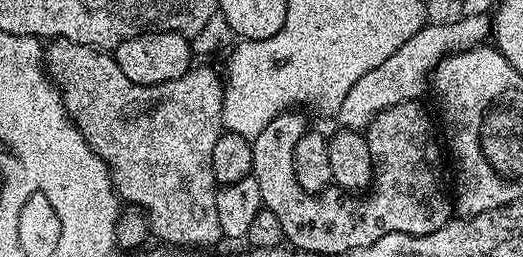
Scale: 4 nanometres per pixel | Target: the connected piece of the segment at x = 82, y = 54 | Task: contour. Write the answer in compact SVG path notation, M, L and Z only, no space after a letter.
M56 39L45 45L44 67L46 75L62 93L62 104L70 121L108 166L119 201L142 208L149 220L149 231L159 241L164 238L164 206L166 210L180 206L180 190L216 191L212 149L216 147L216 138L224 131L222 111L226 93L223 77L219 73L218 77L210 68L194 66L180 78L172 78L172 82L137 84L132 82L132 78L124 78L124 70L120 70L109 51Z

